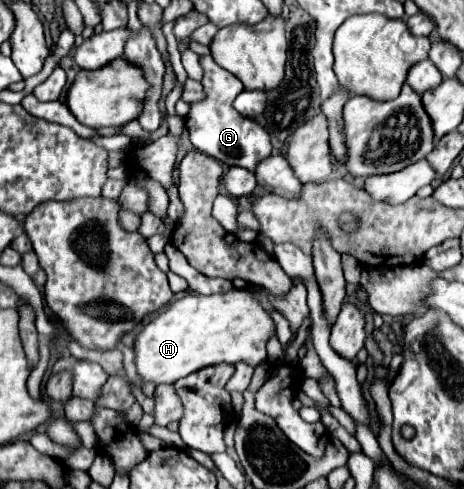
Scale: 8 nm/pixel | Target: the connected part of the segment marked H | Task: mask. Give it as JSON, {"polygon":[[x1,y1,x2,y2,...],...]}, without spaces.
{"polygon":[[232,290,210,296,200,294,184,294,172,304,164,306,152,322,148,322,142,332,136,336,134,352,136,352,136,368,144,382,156,384,174,384,176,380,214,364,238,364,244,362,248,366,258,366,266,360,266,342,276,334,276,322,270,312,256,300,256,296,248,290]]}

